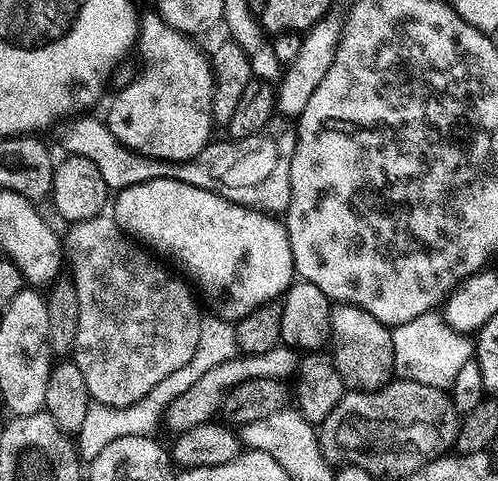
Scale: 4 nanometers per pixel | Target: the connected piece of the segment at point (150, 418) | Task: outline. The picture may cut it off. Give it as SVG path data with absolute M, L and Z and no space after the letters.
M204 316L200 319L200 331L198 332L198 348L194 348L194 356L190 356L190 361L182 364L182 368L170 372L159 384L154 384L142 400L138 400L129 406L104 406L100 402L92 402L86 408L86 417L82 423L80 431L74 435L74 445L84 460L91 460L106 448L114 440L118 440L127 434L142 434L145 436L155 435L156 429L161 429L164 421L164 414L168 406L186 388L193 386L205 372L210 372L210 368L215 368L217 364L226 364L226 360L237 357L236 348L236 327L227 318L218 318L215 316Z

